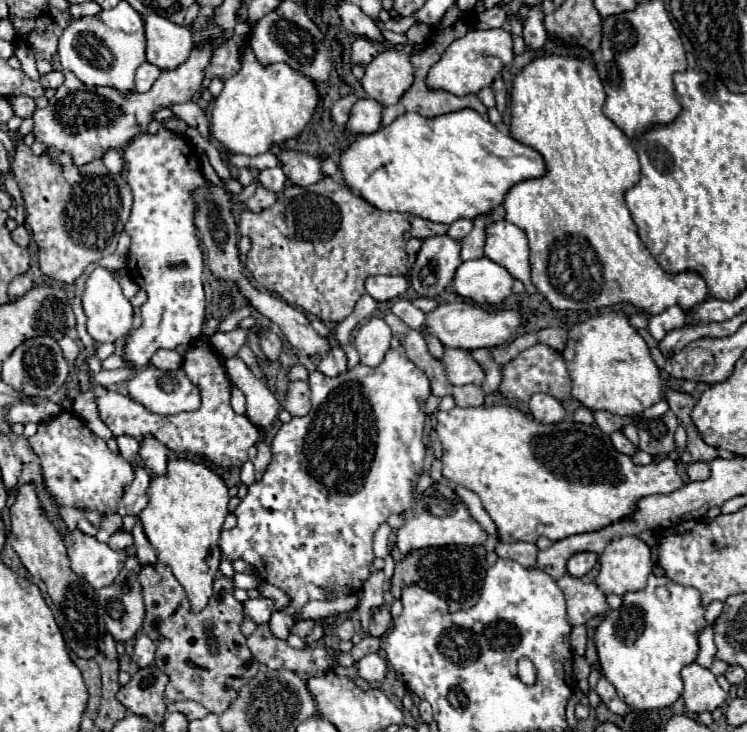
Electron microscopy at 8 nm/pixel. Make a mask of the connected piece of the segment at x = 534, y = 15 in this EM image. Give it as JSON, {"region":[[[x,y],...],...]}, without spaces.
{"region":[[[532,6],[530,14],[524,22],[524,42],[534,52],[538,52],[544,46],[546,38],[548,38],[546,30],[544,30],[544,24],[542,24],[542,18],[544,18],[544,14],[542,14],[540,6]]]}

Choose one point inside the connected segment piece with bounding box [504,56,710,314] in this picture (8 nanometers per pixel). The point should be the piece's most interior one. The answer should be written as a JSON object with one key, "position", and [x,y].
{"position":[585,254]}

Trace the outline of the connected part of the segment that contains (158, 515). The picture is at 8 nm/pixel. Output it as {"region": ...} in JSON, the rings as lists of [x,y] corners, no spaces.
{"region":[[[170,460],[166,476],[154,476],[148,488],[150,502],[140,512],[140,522],[158,562],[166,564],[184,586],[190,610],[200,612],[210,596],[220,566],[218,538],[228,516],[228,488],[210,468],[190,460]]]}

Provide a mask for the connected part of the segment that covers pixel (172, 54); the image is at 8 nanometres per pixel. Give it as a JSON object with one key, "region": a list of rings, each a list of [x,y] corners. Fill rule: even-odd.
{"region":[[[146,16],[146,60],[160,70],[184,64],[194,48],[188,28],[172,24],[162,16]]]}

